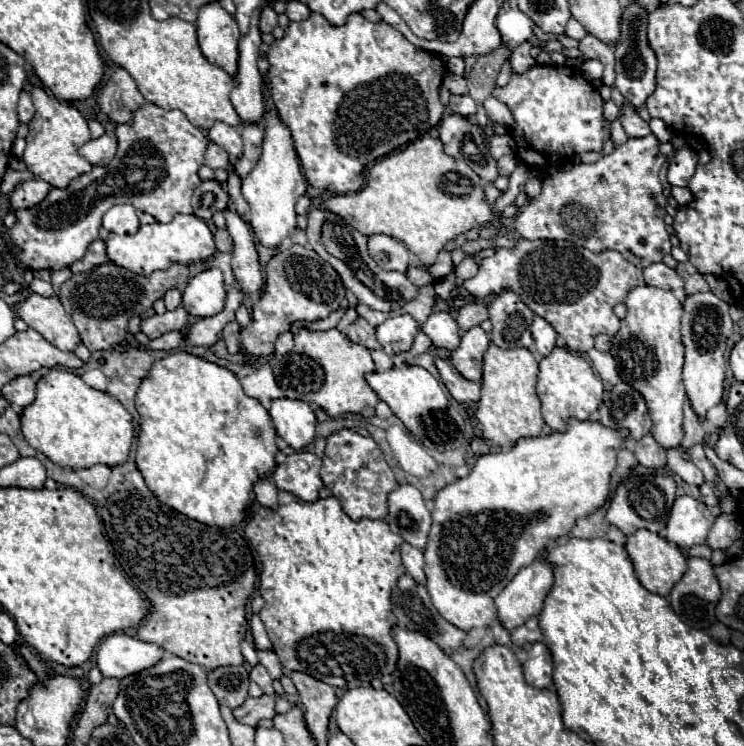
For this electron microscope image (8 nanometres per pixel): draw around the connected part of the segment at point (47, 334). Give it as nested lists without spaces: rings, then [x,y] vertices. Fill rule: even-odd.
[[[30,294],[30,296],[22,302],[22,306],[18,308],[18,316],[20,316],[30,328],[34,328],[36,332],[40,332],[50,344],[54,344],[54,346],[60,348],[60,350],[76,350],[76,346],[80,344],[80,334],[78,334],[78,330],[76,330],[76,326],[74,326],[74,322],[72,322],[70,314],[66,314],[66,310],[62,308],[62,304],[60,304],[60,300],[58,300],[56,296],[44,298],[44,296],[40,296],[40,294]]]

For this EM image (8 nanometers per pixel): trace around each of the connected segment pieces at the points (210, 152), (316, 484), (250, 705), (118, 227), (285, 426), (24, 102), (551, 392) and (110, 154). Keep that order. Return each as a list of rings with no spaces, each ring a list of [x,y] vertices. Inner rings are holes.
[[[214,142],[208,144],[208,150],[206,150],[204,158],[206,158],[206,166],[210,166],[212,170],[216,170],[216,168],[224,168],[226,170],[230,166],[228,152],[224,148],[220,148],[218,144],[214,144]]]
[[[312,452],[290,454],[284,464],[280,464],[274,474],[274,486],[278,490],[290,492],[304,502],[318,500],[318,492],[324,486],[320,480],[322,460]]]
[[[260,696],[260,698],[248,698],[242,706],[234,708],[232,714],[234,718],[240,722],[240,724],[246,724],[246,726],[252,726],[256,728],[256,724],[264,718],[274,718],[276,716],[276,710],[274,710],[274,704],[276,704],[276,698],[278,696]]]
[[[120,204],[120,206],[110,208],[110,210],[104,214],[102,226],[104,226],[108,232],[114,232],[114,234],[134,234],[134,232],[138,232],[140,222],[138,222],[138,216],[136,216],[134,206],[130,206],[130,204]]]
[[[290,398],[274,400],[270,416],[278,436],[294,450],[302,450],[316,436],[316,414],[302,400],[290,400]]]
[[[20,92],[20,100],[18,100],[18,118],[20,122],[30,122],[34,116],[34,104],[30,100],[28,92]]]
[[[554,348],[550,356],[540,360],[540,374],[536,384],[538,398],[542,402],[542,418],[554,430],[560,432],[566,426],[568,418],[588,420],[588,416],[598,408],[604,394],[604,384],[600,376],[592,370],[590,362],[580,354],[566,348]]]
[[[104,134],[82,144],[82,148],[78,148],[78,154],[86,158],[92,166],[106,166],[116,154],[116,140]]]

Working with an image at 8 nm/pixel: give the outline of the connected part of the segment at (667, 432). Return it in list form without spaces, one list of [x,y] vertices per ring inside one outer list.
[[[640,286],[634,288],[628,298],[624,300],[624,304],[628,306],[628,316],[622,320],[622,326],[618,330],[618,334],[612,338],[612,350],[610,354],[614,356],[616,364],[618,364],[618,372],[620,378],[624,382],[628,382],[632,388],[636,388],[648,408],[650,408],[650,416],[652,416],[652,436],[654,440],[664,448],[682,448],[682,404],[686,398],[686,390],[682,384],[682,362],[684,362],[684,346],[680,340],[680,318],[682,318],[682,304],[686,299],[686,293],[683,290],[675,291],[674,294],[670,290],[662,290],[656,286]]]

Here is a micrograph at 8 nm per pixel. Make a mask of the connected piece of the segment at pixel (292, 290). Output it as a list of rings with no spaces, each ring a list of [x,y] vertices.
[[[292,244],[280,250],[266,266],[266,286],[252,308],[252,322],[240,332],[240,344],[246,352],[268,356],[274,352],[278,334],[288,332],[294,320],[320,320],[338,310],[346,298],[346,288],[338,272],[324,262],[314,250]]]

